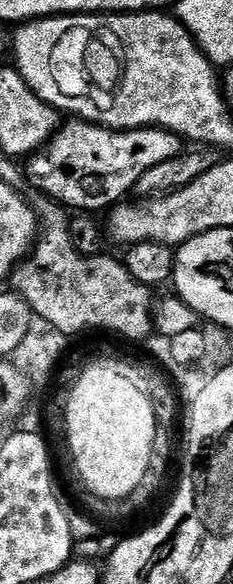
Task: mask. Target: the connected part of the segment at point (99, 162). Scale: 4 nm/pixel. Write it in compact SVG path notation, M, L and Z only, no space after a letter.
M141 127L117 131L115 142L81 144L75 150L71 150L75 158L69 158L65 164L54 170L47 169L43 192L64 207L71 206L89 212L107 207L110 209L124 201L127 198L125 196L136 189L138 180L147 171L165 160L177 158L184 153L183 144L185 145L182 135L165 127Z

